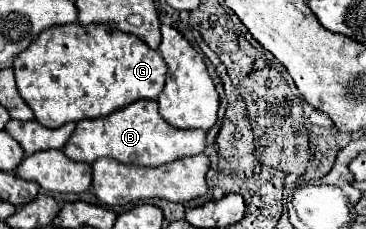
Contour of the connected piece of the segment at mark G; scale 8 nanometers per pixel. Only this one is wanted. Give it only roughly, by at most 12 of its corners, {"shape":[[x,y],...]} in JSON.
{"shape":[[106,25],[50,27],[16,57],[44,127],[158,99],[166,63]]}

